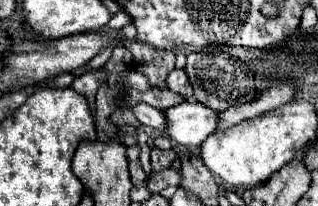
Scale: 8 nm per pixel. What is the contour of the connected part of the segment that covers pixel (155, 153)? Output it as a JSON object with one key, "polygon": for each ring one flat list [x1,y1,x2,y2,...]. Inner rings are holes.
{"polygon":[[153,148,151,150,151,166,155,172,159,170,165,170,171,166,171,162,175,160,175,152,173,150,159,150,159,148]]}

